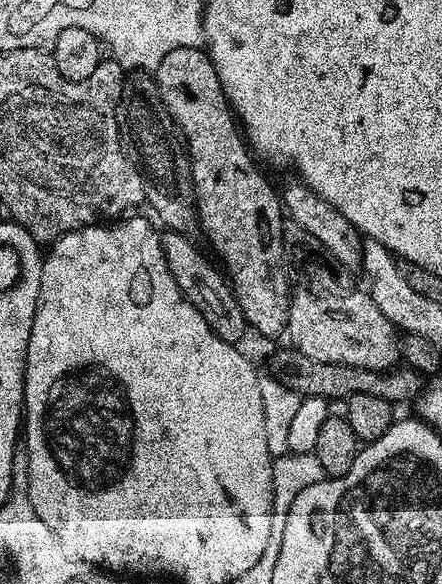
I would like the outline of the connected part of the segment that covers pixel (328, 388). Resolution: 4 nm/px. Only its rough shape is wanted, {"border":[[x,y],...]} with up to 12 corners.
{"border":[[298,350],[273,355],[271,372],[302,396],[413,402],[423,378],[320,363]]}

